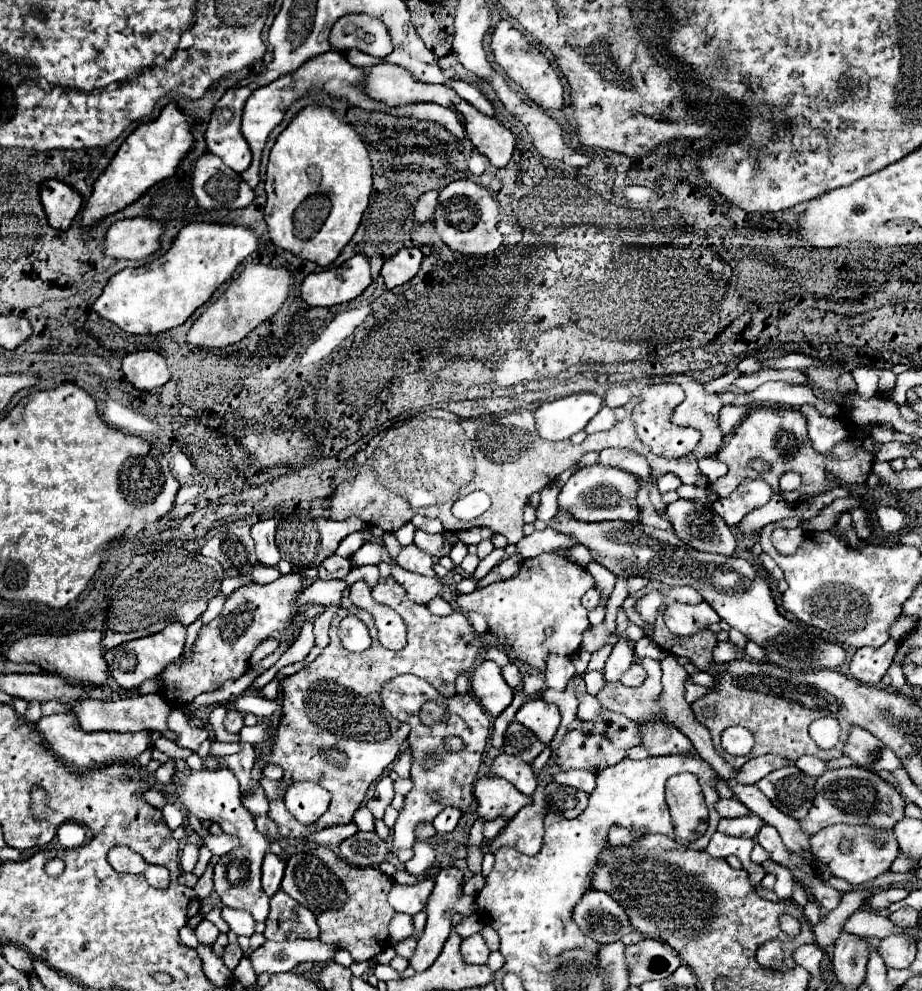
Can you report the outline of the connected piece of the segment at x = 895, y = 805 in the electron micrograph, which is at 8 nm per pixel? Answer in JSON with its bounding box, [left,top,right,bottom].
[800,768,904,836]

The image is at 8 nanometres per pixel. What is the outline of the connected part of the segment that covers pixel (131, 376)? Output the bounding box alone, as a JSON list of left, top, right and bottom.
[122,352,170,392]

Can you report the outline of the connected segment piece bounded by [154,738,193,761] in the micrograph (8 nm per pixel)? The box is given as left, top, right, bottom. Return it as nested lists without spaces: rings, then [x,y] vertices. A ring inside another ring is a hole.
[[[158,738],[158,740],[154,742],[154,746],[156,746],[160,752],[164,752],[166,756],[175,760],[184,761],[188,756],[193,754],[191,750],[180,748],[175,742],[168,740],[168,738]]]

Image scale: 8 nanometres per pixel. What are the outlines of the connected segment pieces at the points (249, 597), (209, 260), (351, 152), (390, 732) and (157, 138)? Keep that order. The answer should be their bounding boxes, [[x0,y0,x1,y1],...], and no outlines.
[[160,570,304,704],[94,222,258,334],[264,106,372,266],[268,578,480,838],[82,104,192,224]]

